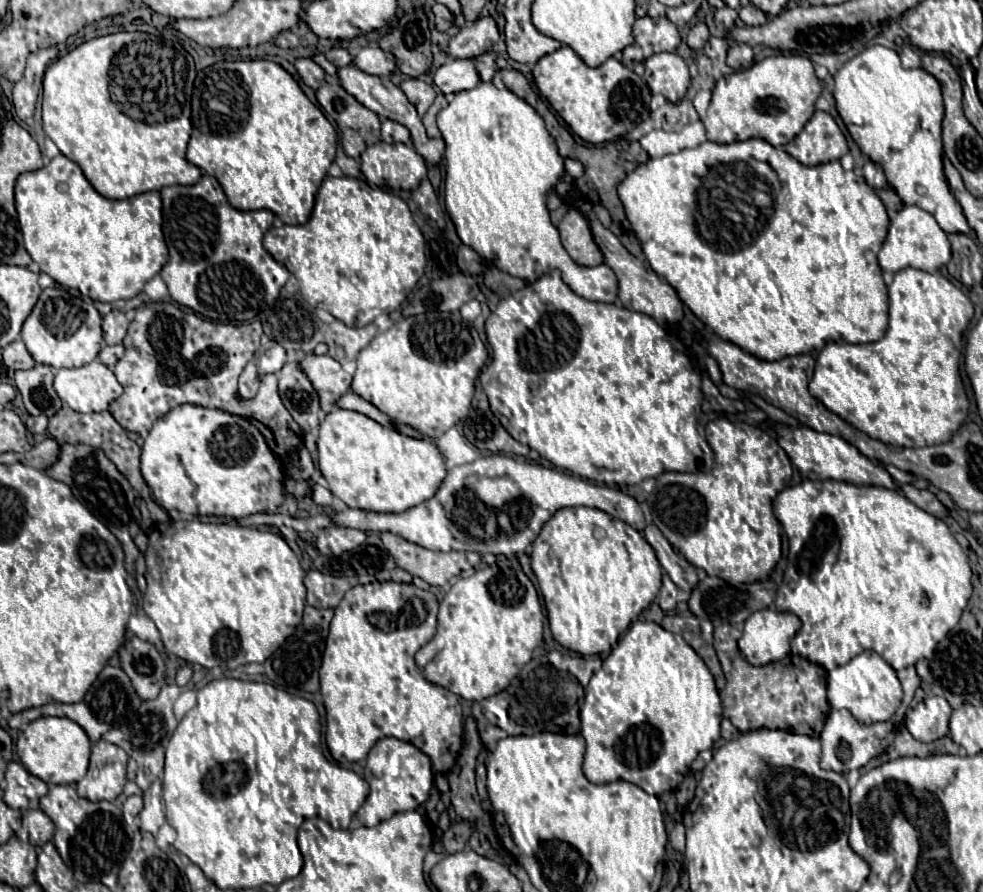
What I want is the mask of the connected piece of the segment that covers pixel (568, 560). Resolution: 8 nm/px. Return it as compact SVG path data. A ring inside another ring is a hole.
M591 507L559 509L543 525L543 531L533 543L531 567L545 599L547 619L555 641L565 649L577 651L581 655L609 653L609 649L617 645L621 633L625 633L627 627L639 617L639 613L653 603L661 589L661 565L645 537L621 519Z

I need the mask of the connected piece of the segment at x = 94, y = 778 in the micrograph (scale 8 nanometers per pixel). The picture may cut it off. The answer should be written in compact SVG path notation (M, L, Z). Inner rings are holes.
M97 741L91 751L87 775L77 783L77 793L89 801L115 801L125 785L127 753L107 741Z

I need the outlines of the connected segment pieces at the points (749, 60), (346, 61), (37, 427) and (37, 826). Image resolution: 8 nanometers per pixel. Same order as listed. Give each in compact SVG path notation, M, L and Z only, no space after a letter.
M733 45L727 53L727 65L733 69L747 69L753 65L753 49L747 45Z
M333 47L325 53L325 57L335 65L335 67L345 67L345 65L351 65L351 55L347 49L341 49L341 47Z
M39 415L39 417L28 416L25 425L31 433L43 433L47 429L47 417Z
M41 809L23 811L23 823L29 829L29 839L33 845L43 845L43 843L53 839L55 825L51 823L51 819Z

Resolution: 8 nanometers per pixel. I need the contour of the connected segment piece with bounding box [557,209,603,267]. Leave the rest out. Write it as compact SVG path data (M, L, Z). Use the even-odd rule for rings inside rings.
M569 209L569 213L561 219L557 229L565 251L577 265L595 267L603 263L603 255L591 237L587 219L583 219L583 215L577 209Z

